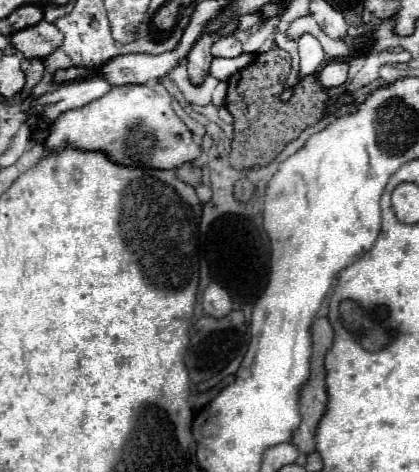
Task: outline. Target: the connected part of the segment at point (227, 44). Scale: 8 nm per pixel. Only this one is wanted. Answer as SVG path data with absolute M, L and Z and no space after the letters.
M234 36L218 38L212 46L212 56L216 58L234 58L242 54L242 42L238 42Z

